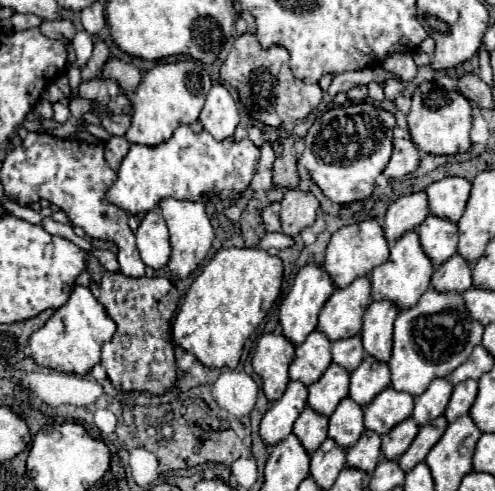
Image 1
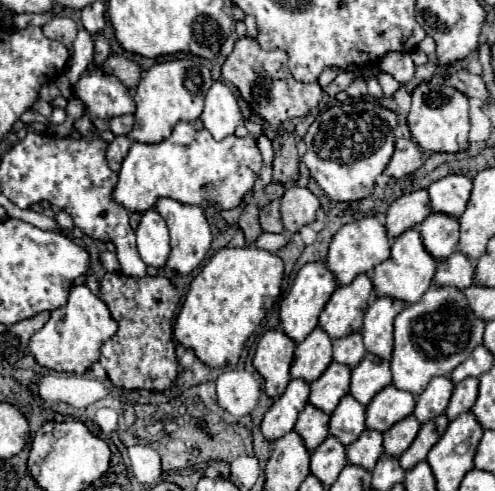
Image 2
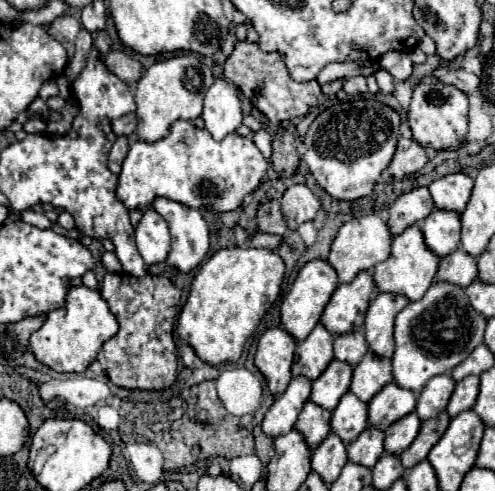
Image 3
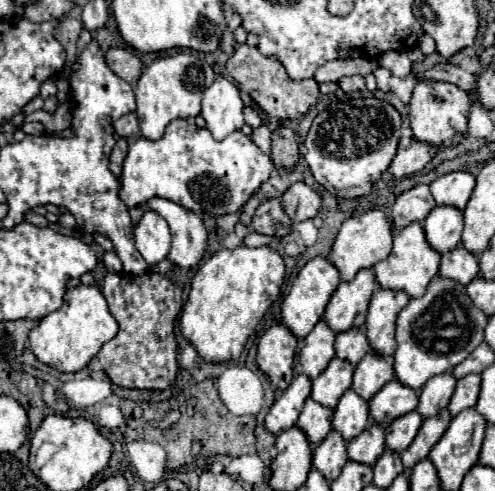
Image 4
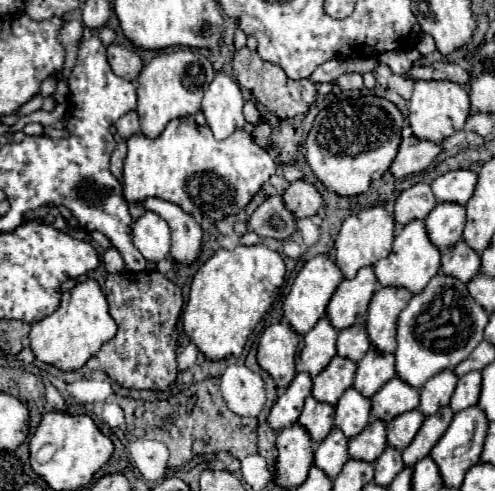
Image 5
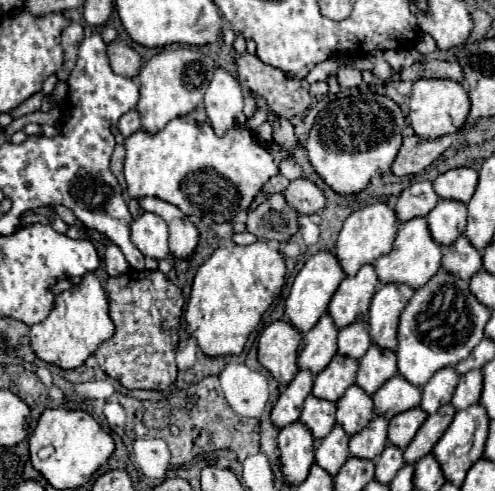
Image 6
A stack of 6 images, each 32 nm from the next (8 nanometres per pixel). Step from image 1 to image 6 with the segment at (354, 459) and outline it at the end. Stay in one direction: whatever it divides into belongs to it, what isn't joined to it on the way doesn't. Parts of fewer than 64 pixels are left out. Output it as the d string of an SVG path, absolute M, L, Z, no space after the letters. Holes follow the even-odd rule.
M376 414L362 432L350 438L350 454L372 460L384 450L386 444L388 444L388 420Z

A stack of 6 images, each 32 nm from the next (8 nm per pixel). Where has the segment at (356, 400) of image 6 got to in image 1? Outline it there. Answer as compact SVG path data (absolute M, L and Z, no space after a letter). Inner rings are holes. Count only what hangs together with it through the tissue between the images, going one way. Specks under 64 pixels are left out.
M346 396L328 422L328 436L342 448L350 448L364 432L364 408Z

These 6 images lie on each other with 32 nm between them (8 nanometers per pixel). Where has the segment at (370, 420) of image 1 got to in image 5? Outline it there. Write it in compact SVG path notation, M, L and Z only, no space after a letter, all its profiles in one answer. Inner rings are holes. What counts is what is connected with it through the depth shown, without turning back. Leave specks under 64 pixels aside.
M398 376L388 380L374 396L372 396L372 414L384 422L390 422L398 414L418 408L420 390L404 384Z

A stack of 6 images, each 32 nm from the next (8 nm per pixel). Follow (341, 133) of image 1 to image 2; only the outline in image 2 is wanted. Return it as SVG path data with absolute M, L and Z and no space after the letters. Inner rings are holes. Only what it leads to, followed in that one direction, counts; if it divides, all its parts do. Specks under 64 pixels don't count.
M374 100L336 104L322 112L308 128L304 136L308 150L302 156L302 162L328 198L338 202L362 200L372 194L376 178L384 172L394 154L396 128L398 116Z

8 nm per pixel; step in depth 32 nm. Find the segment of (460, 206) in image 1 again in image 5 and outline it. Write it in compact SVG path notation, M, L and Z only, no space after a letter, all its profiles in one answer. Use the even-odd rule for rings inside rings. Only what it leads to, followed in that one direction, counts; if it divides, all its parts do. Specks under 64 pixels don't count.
M452 170L432 182L432 192L440 202L466 204L476 188L476 174L472 170Z

